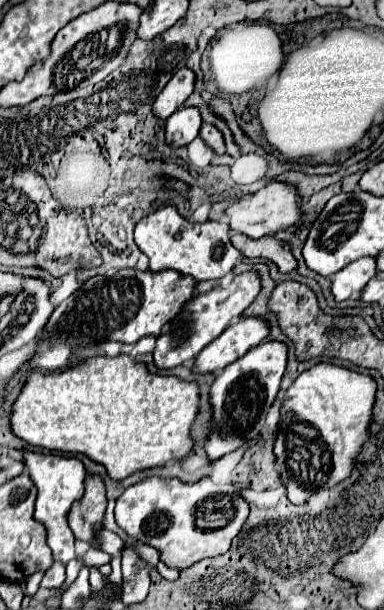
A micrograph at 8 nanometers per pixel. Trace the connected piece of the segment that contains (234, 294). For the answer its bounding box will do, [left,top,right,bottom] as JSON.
[153,271,261,369]

